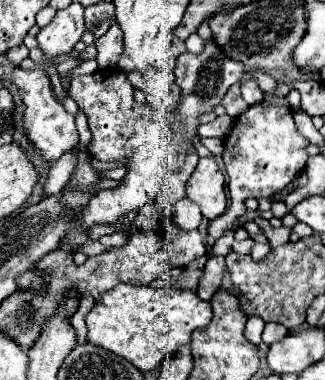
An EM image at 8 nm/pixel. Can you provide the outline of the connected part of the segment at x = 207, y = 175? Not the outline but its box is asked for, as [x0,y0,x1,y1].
[186,157,224,219]

